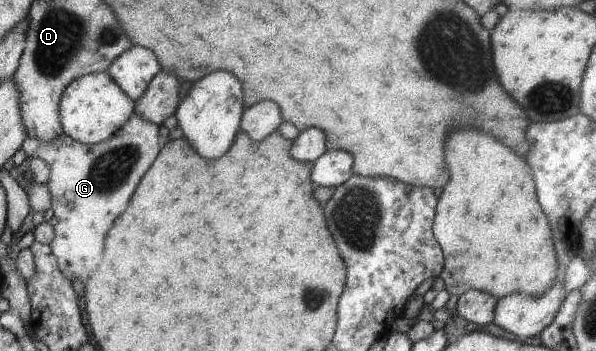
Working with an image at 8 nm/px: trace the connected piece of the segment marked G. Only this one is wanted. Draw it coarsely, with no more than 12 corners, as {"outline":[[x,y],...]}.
{"outline":[[133,112],[105,141],[27,138],[49,165],[48,243],[85,281],[163,129]]}

